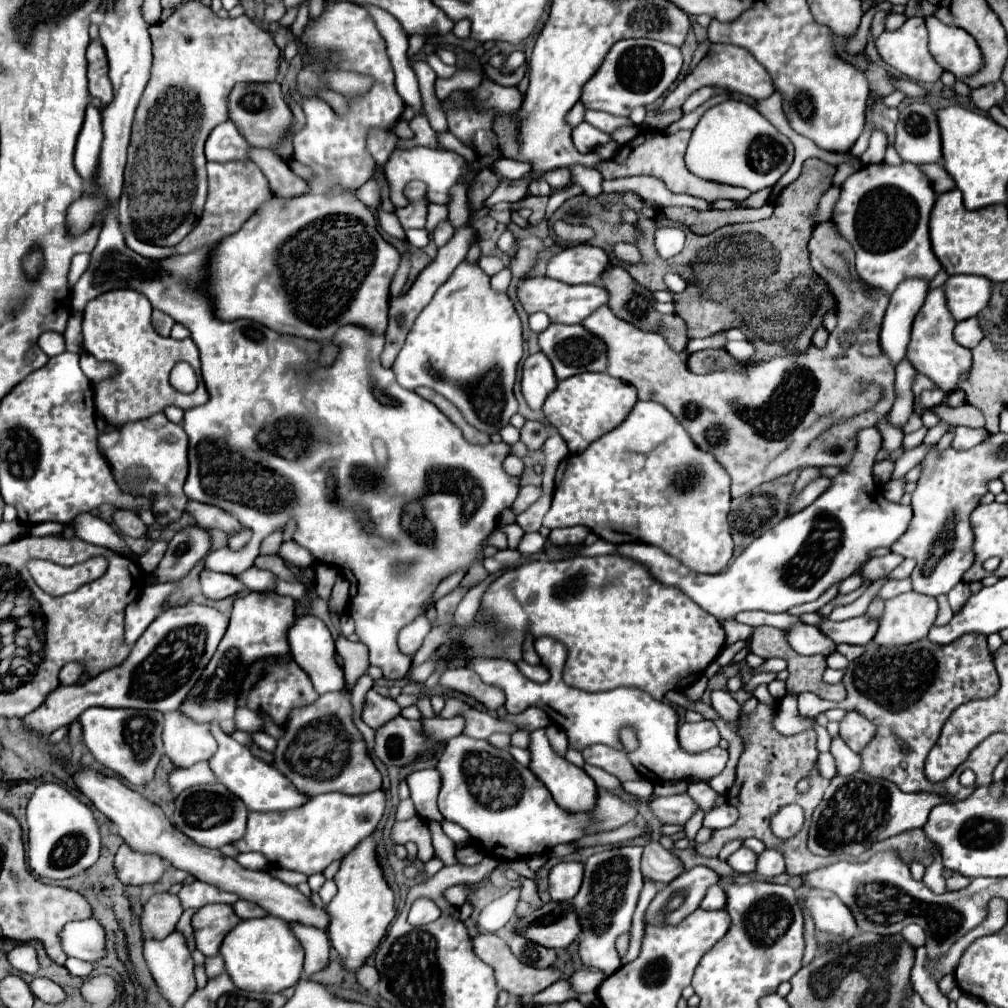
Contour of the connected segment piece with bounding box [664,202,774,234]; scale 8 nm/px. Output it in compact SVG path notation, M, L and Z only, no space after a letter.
M764 204L760 208L734 208L734 210L694 210L694 208L666 208L666 218L688 226L694 234L712 234L720 226L734 222L754 222L772 216L772 204Z

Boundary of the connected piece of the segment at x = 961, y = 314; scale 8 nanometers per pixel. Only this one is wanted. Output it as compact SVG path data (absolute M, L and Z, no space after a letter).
M950 276L944 288L948 308L958 322L984 310L992 296L992 282L982 276Z

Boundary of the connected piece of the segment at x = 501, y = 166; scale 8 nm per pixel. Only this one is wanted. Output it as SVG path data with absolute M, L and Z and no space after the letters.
M501 158L493 163L496 171L510 180L517 180L530 172L530 163Z

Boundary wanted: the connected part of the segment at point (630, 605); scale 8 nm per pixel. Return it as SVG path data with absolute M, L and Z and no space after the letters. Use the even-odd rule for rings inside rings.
M578 556L558 562L536 560L514 570L504 572L496 578L490 588L482 596L482 610L484 620L480 626L468 628L466 636L458 640L458 658L452 652L446 658L446 666L464 666L466 656L488 656L488 658L506 658L506 660L520 660L520 646L516 640L522 640L526 632L534 638L538 636L554 636L568 648L568 659L563 672L563 680L574 688L586 692L600 692L618 686L638 686L646 690L652 698L662 700L668 690L682 690L694 684L706 666L724 650L726 636L722 624L712 616L706 614L700 606L694 606L686 594L674 588L666 588L654 578L650 572L636 562L630 562L622 556ZM484 622L500 622L506 628L504 638L496 638Z

